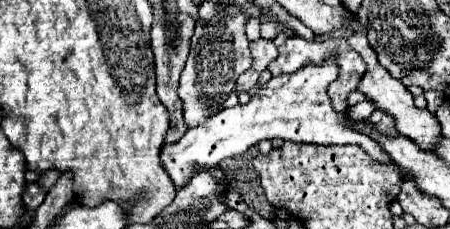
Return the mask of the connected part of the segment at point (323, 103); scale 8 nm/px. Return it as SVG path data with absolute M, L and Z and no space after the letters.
M328 57L322 65L304 65L292 75L272 77L258 93L246 103L218 111L206 123L192 127L186 135L174 145L164 145L160 159L164 169L170 173L176 189L182 189L194 175L196 167L218 167L220 161L246 153L250 147L258 145L262 139L284 139L294 143L314 143L314 145L348 145L354 143L362 147L372 159L382 165L392 165L382 147L372 141L368 135L352 131L346 127L346 117L332 109L326 89L332 81L338 79L338 63L334 57Z

